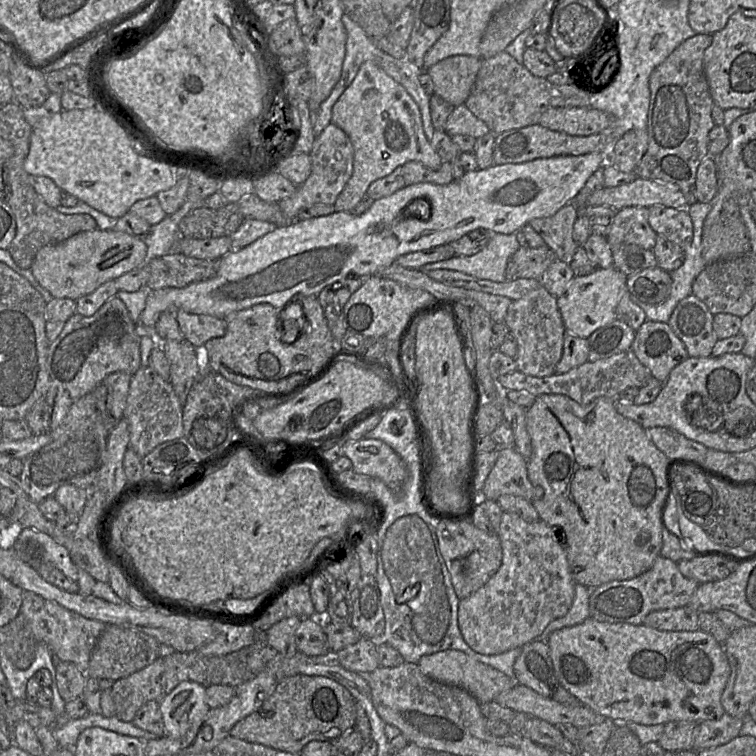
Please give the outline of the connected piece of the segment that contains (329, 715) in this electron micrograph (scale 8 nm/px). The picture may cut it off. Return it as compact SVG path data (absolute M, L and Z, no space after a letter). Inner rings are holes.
M295 674L279 681L260 708L238 721L229 735L299 754L310 741L334 741L354 728L357 702L341 684L325 676Z

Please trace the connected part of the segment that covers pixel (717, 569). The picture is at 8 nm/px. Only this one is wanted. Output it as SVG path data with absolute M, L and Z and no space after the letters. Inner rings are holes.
M721 552L700 553L677 562L679 571L699 584L722 580L738 566L739 560L733 554Z

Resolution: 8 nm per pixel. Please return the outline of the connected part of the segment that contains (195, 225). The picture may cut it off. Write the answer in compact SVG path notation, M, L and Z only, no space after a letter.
M228 203L218 209L199 207L190 211L180 221L180 237L207 239L230 236L243 220L237 203Z

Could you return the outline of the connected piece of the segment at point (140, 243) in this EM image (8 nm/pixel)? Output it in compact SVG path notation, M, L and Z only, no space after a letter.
M115 230L79 232L63 242L41 248L30 267L37 281L54 298L74 301L92 293L100 285L143 265L147 246L143 237Z

